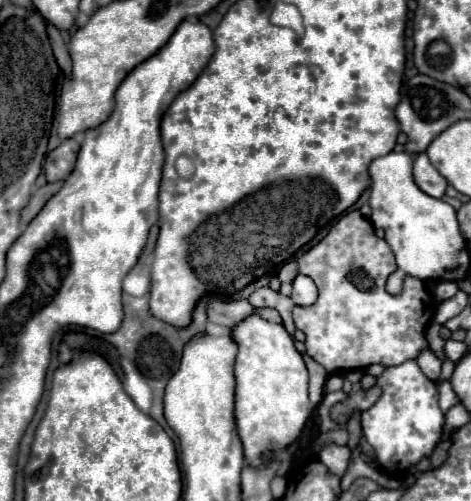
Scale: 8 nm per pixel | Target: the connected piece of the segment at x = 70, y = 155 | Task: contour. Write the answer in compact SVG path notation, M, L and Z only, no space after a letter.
M69 138L65 140L61 146L57 146L53 152L49 152L45 156L45 164L43 164L43 172L47 182L57 182L63 180L75 166L75 158L79 152L79 144Z

